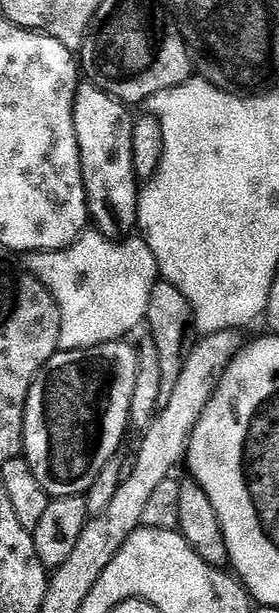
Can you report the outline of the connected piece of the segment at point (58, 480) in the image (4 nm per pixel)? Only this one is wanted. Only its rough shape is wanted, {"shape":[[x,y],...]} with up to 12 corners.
{"shape":[[129,340],[54,354],[24,456],[56,497],[89,493],[130,429]]}

